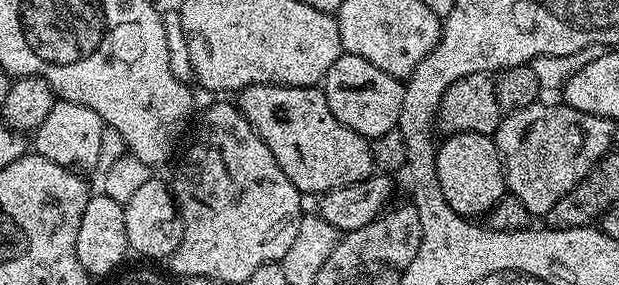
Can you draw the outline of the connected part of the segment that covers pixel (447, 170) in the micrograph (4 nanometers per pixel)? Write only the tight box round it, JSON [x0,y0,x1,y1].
[435,134,507,216]

